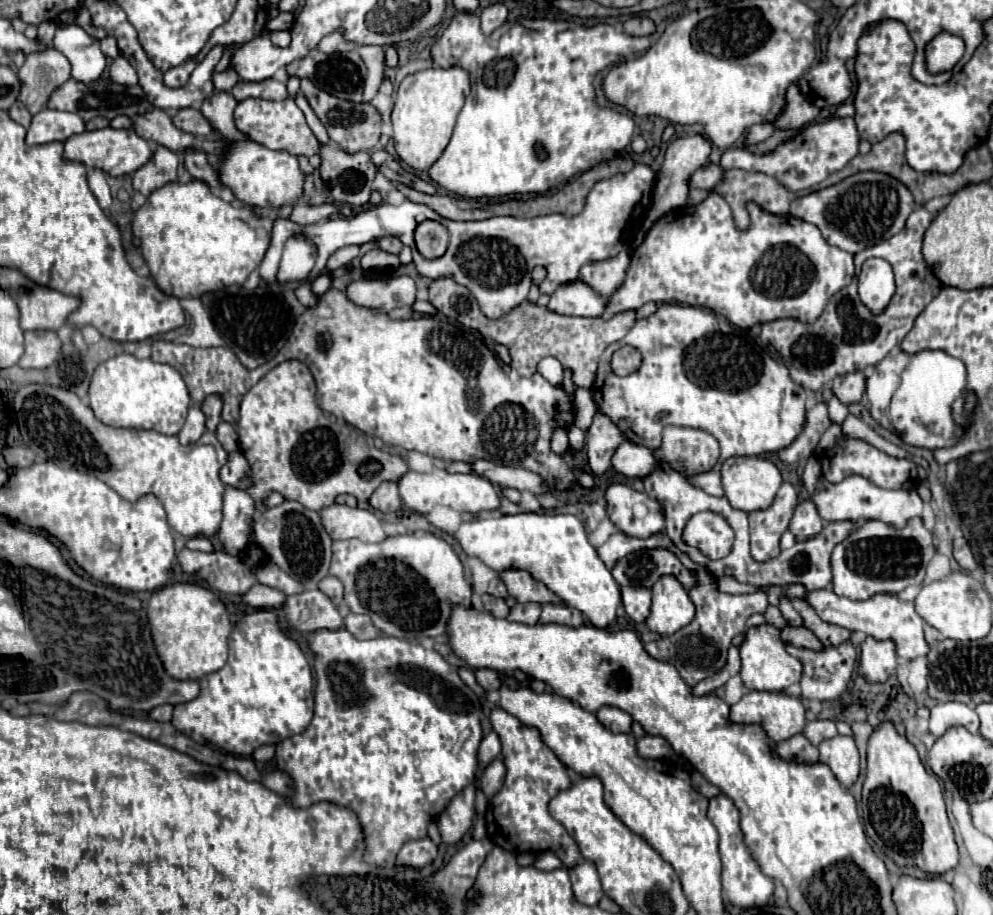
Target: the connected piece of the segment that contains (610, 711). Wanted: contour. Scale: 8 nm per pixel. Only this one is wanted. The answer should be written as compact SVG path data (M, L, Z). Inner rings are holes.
M603 706L597 710L597 718L601 720L601 724L605 724L605 728L609 728L613 734L629 734L631 732L631 724L633 718L613 706Z

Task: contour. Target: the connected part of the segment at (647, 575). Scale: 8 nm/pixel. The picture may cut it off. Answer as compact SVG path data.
M663 548L633 552L621 558L611 572L621 586L651 588L665 574L675 576L687 590L697 584L697 576L687 570L673 552Z

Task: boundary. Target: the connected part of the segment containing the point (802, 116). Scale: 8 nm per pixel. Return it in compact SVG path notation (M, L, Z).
M793 84L793 86L789 86L789 92L787 92L785 112L777 118L777 122L773 126L783 128L783 130L801 128L801 126L809 124L811 120L815 120L817 114L819 114L817 108L813 108L813 104L809 104L809 100L805 100L805 96Z

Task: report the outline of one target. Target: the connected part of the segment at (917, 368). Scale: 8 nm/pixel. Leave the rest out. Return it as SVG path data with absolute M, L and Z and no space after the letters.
M897 350L877 366L879 370L867 378L867 398L871 402L871 416L879 420L883 428L897 432L907 444L929 450L949 448L961 440L965 430L955 424L951 404L963 398L967 416L971 416L977 406L975 392L967 388L967 372L961 360L943 350L921 350L917 354Z

